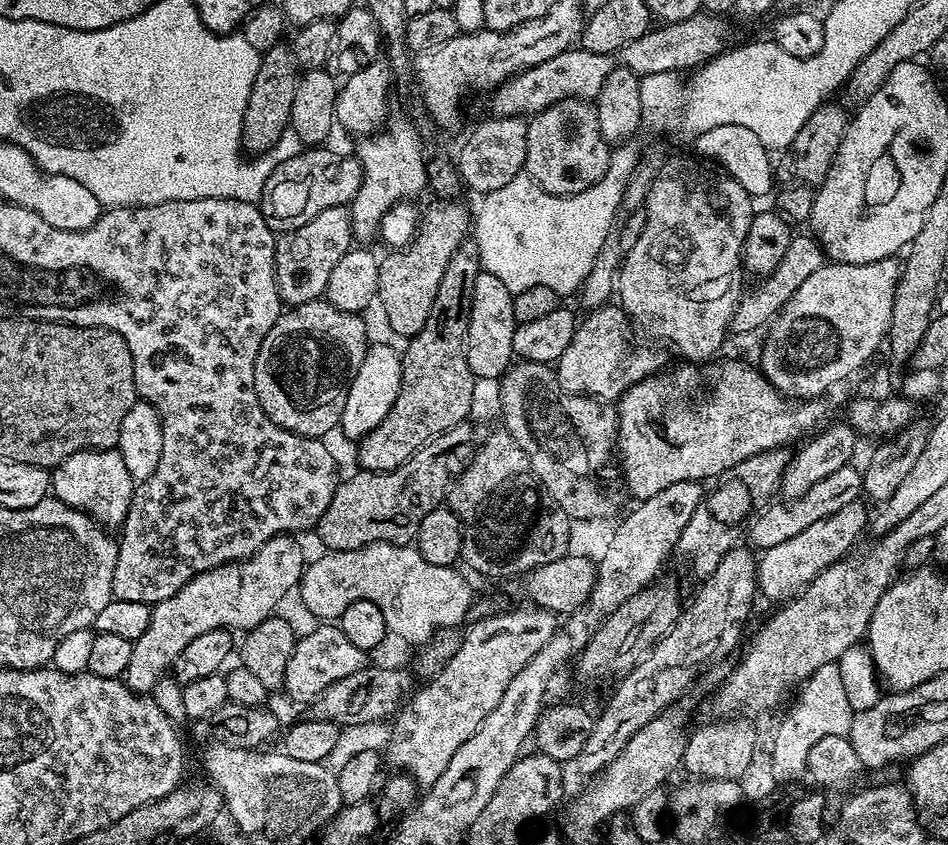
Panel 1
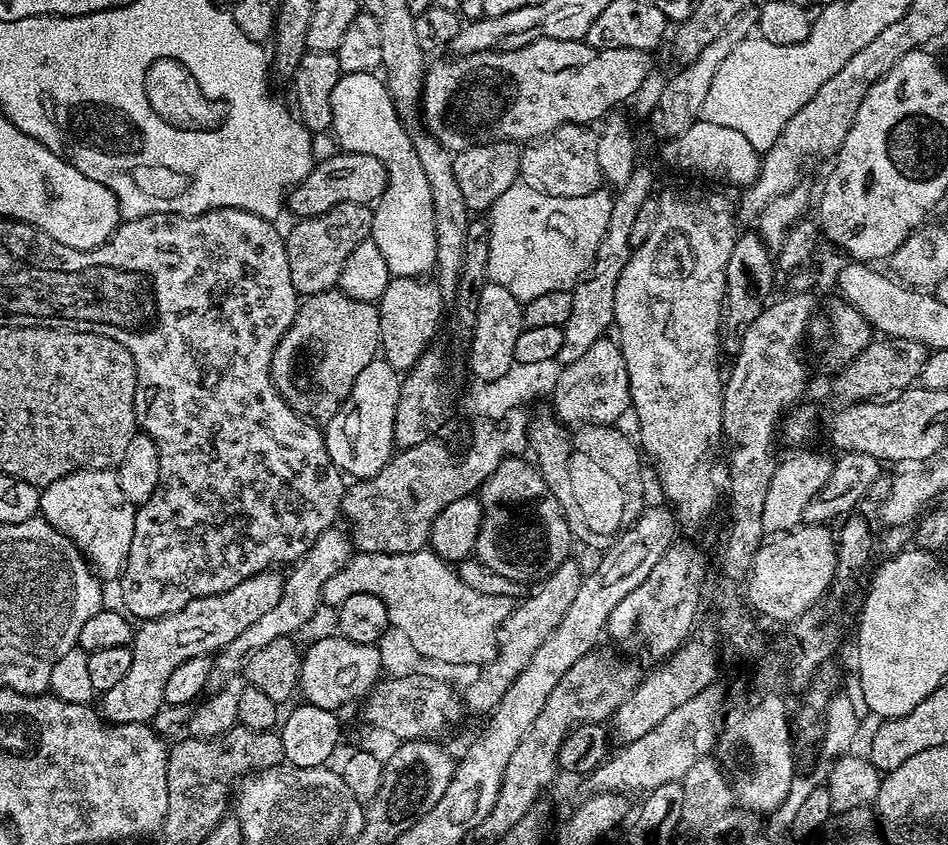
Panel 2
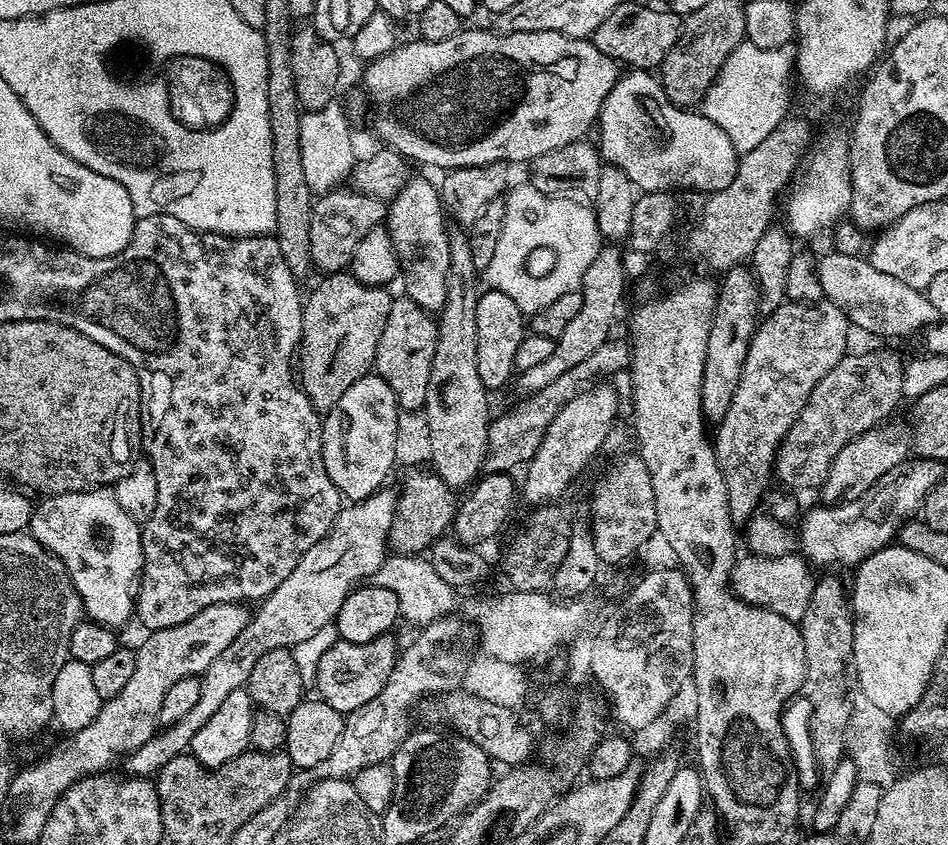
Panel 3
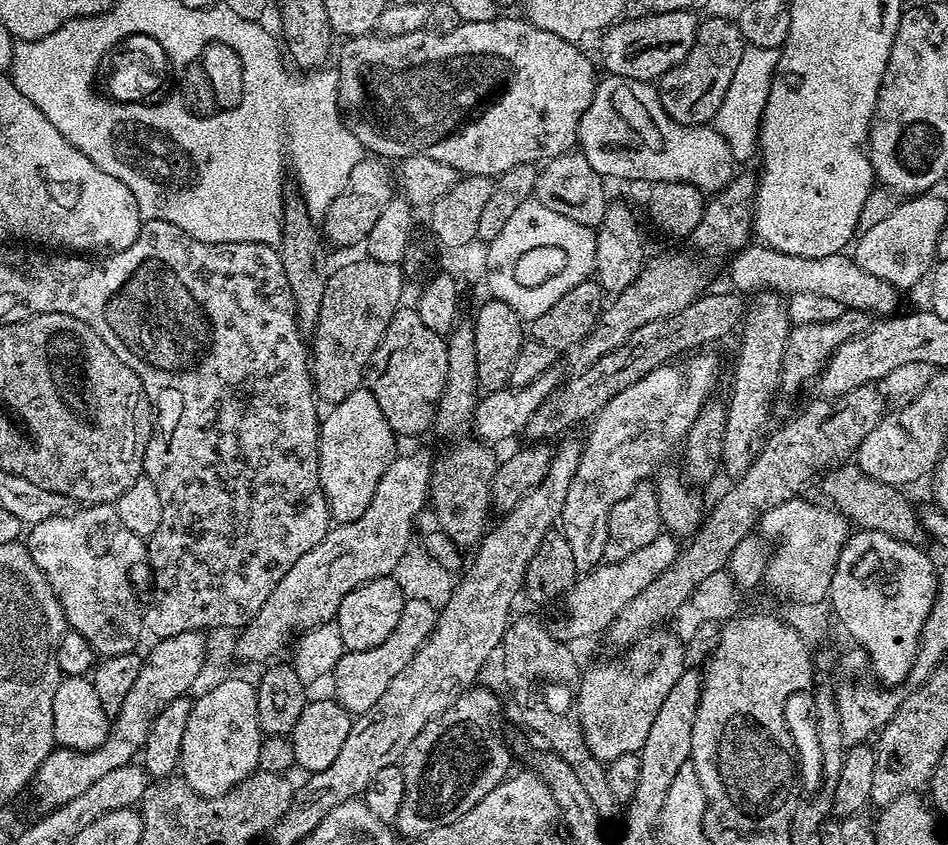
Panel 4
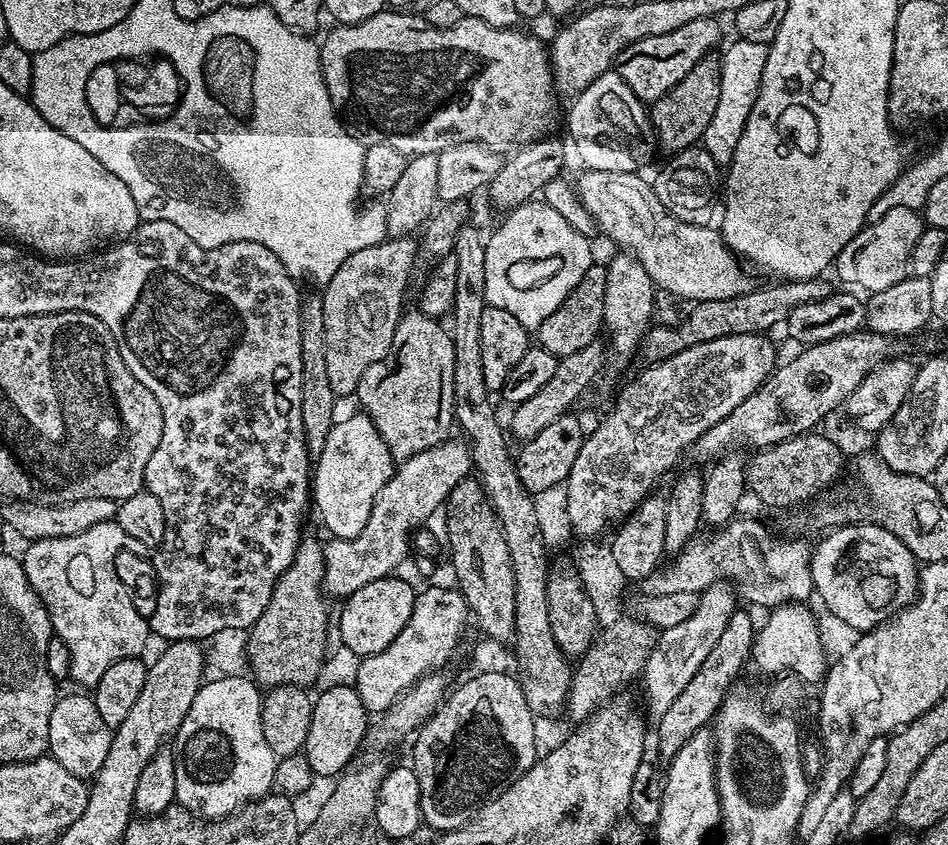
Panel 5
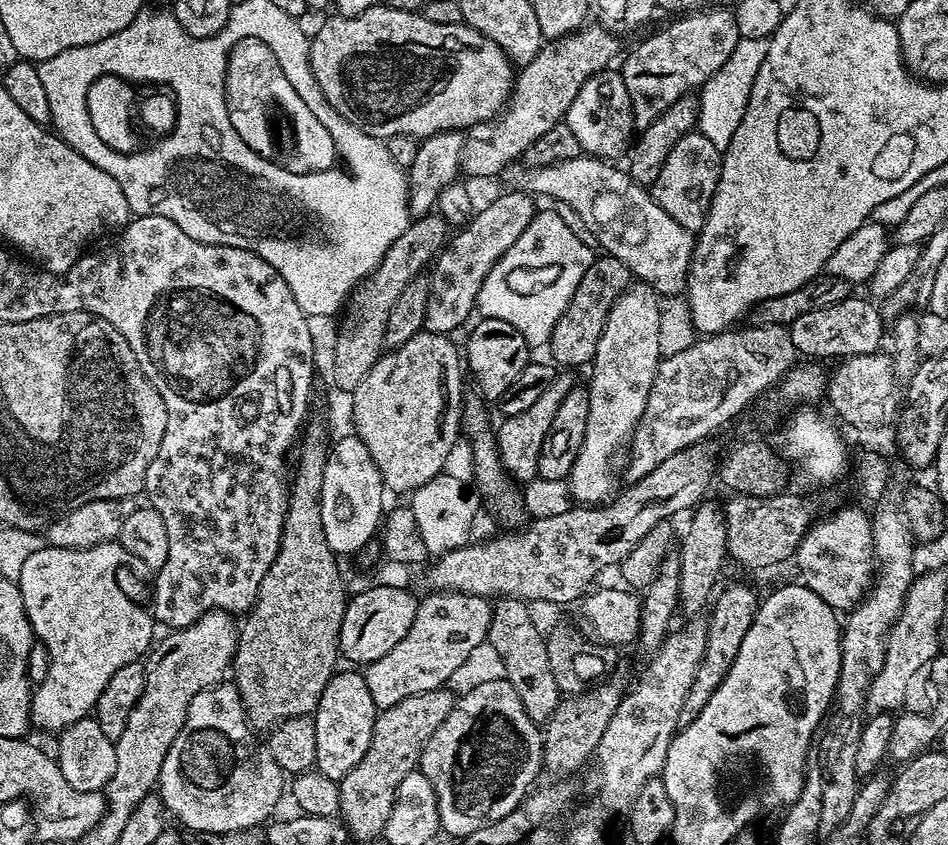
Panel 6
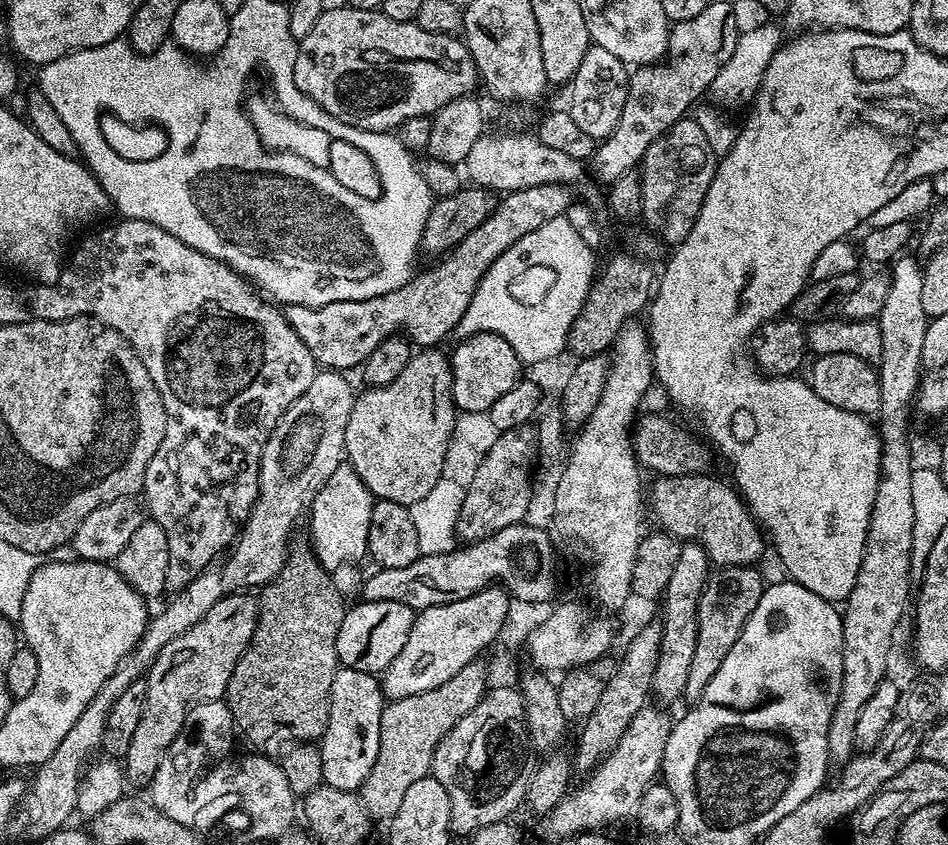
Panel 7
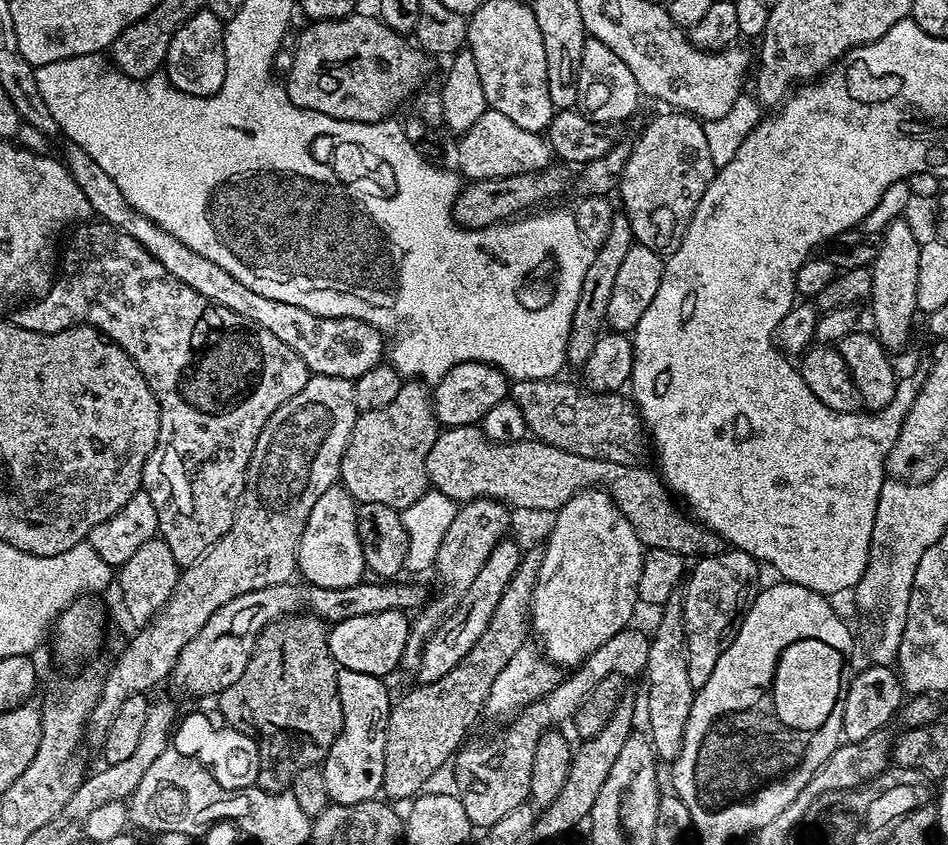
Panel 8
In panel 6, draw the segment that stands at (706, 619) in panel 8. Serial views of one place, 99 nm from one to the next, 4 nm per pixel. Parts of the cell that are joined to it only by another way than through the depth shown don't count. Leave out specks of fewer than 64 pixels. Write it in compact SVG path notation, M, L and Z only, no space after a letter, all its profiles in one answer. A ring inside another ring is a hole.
M732 584L729 588L722 590L720 588L715 593L710 604L712 617L707 617L706 620L708 625L706 654L698 666L698 674L694 674L694 686L690 686L690 694L686 694L686 702L682 702L681 725L694 722L694 718L698 718L702 706L706 706L706 702L710 702L710 694L714 694L714 690L718 690L722 678L726 678L734 658L738 658L742 638L746 638L746 630L750 630L756 617L756 611L760 608L760 602L761 597L756 596L755 590L748 584Z

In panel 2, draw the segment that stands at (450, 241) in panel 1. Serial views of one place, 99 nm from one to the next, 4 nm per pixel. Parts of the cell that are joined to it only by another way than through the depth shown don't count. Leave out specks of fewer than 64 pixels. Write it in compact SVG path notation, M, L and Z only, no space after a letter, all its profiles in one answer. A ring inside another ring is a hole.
M392 276L388 281L386 290L378 302L380 309L380 352L389 366L403 374L422 358L422 354L433 347L436 331L440 328L440 319L444 316L444 304L446 298L442 294L439 284L432 278L398 277Z

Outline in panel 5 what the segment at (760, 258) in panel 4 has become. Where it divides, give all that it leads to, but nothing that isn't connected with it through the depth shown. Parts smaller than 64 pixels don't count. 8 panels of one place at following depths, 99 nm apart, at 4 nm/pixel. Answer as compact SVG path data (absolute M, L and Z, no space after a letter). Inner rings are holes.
M590 168L581 173L580 177L575 177L574 187L582 206L586 206L590 218L594 218L597 229L601 233L605 232L620 247L617 249L642 262L646 274L650 274L653 284L661 293L669 292L680 300L699 302L734 298L752 291L754 281L747 272L749 269L742 263L741 257L728 249L728 243L719 231L706 224L691 224L674 218L674 214L670 214L670 210L658 202L655 187L649 181L647 184L640 172L611 172Z

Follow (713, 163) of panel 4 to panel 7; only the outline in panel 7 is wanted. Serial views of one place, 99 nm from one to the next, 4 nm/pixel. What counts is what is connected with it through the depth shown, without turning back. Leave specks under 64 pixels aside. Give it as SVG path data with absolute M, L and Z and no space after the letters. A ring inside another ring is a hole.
M589 47L586 58L582 58L582 66L574 74L570 82L572 88L572 105L570 111L574 122L578 122L578 130L592 136L599 142L612 135L614 126L618 126L618 118L622 115L622 106L628 97L629 69L610 50Z

